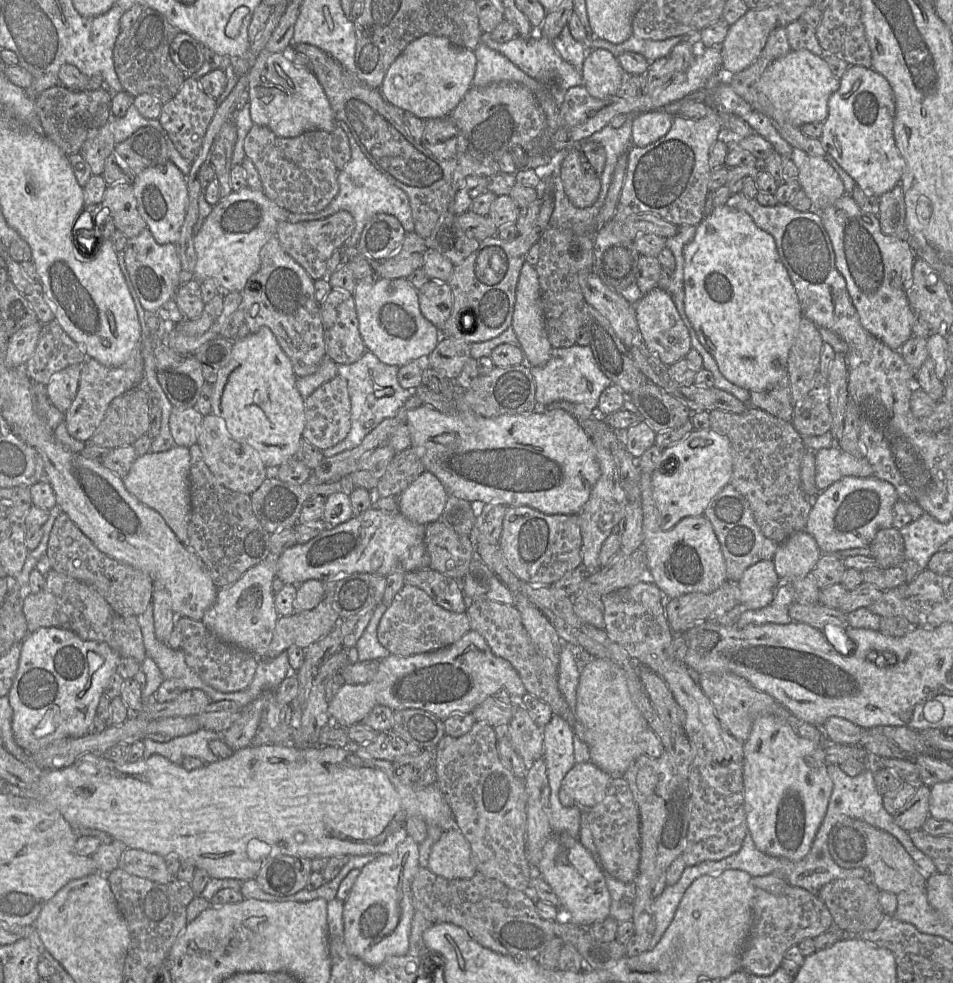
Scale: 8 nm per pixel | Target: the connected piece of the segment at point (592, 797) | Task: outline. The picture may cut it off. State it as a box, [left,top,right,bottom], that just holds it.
[561,761,611,809]

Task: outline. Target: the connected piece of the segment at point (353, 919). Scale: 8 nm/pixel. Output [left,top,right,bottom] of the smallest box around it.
[343,835,420,966]

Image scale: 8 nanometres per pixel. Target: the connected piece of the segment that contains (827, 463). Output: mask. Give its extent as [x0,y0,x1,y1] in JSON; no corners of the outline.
[815,447,873,491]

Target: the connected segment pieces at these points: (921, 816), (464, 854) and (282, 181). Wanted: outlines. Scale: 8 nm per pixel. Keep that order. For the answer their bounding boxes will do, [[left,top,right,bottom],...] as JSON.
[[893,787,930,831],[427,829,476,879],[244,124,338,213]]

